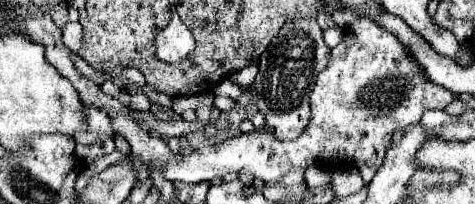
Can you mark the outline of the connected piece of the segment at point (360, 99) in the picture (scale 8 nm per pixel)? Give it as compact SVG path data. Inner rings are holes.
M362 16L362 18L356 18L356 20L354 20L354 22L346 28L342 42L340 42L336 48L332 48L332 54L330 54L328 66L318 75L318 78L316 78L316 82L310 92L312 120L310 120L308 128L304 130L304 134L302 134L300 138L296 138L296 140L278 140L278 138L276 138L276 136L274 136L274 134L272 134L266 126L262 126L262 128L256 128L254 132L242 132L242 134L238 134L238 136L234 136L234 138L228 138L228 140L220 142L220 144L212 144L212 146L208 146L208 148L194 150L190 156L174 156L174 158L166 164L166 168L164 168L164 176L166 176L168 180L182 180L182 182L190 182L190 184L194 184L194 182L202 182L202 180L222 178L222 176L226 176L226 174L230 174L230 172L248 172L248 174L252 174L254 178L264 180L266 184L276 184L276 182L278 182L284 174L288 174L290 170L298 170L298 168L306 170L308 166L340 168L340 166L338 166L338 162L342 162L342 166L354 166L354 164L358 162L358 164L366 164L366 166L372 166L374 170L378 170L378 168L382 166L384 154L386 154L386 150L388 150L388 146L390 146L392 132L396 132L396 130L404 132L408 126L418 124L418 122L420 122L420 118L422 118L422 114L424 114L426 110L444 110L444 108L446 108L452 100L454 100L454 94L452 94L450 90L446 90L446 88L442 88L442 86L438 86L438 84L430 82L430 80L426 78L424 70L420 68L418 60L414 60L414 56L408 52L408 48L406 48L406 46L404 46L404 44L402 44L402 42L400 42L394 34L390 34L388 30L384 30L384 28L382 28L380 24L376 24L374 20L370 20L370 18L364 18L364 16Z

